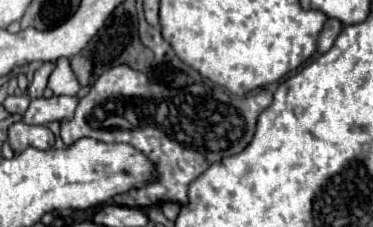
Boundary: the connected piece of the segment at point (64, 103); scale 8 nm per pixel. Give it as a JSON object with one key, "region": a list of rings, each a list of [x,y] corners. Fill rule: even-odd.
{"region":[[[54,95],[50,99],[32,97],[30,107],[24,113],[24,123],[44,125],[44,123],[50,123],[50,121],[70,119],[74,115],[76,107],[78,107],[78,101],[80,101],[80,97],[76,97],[76,95],[72,95],[72,97]]]}

